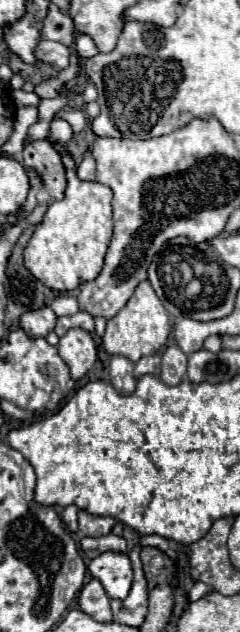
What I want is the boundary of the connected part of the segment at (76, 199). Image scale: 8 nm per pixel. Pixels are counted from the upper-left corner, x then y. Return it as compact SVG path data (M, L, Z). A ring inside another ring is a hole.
M53 142L53 146L59 152L61 160L65 162L63 166L65 172L71 174L71 182L67 182L65 198L53 202L43 222L35 228L25 248L25 266L45 286L57 292L67 292L67 290L75 290L81 282L95 280L103 268L103 256L113 236L113 220L111 220L113 192L105 184L79 180L73 156L65 150L61 142Z

